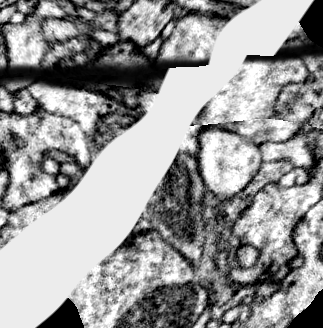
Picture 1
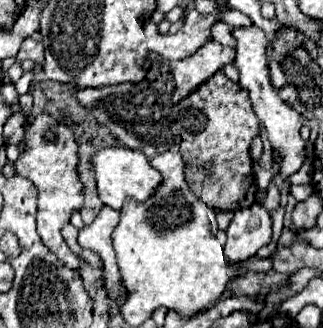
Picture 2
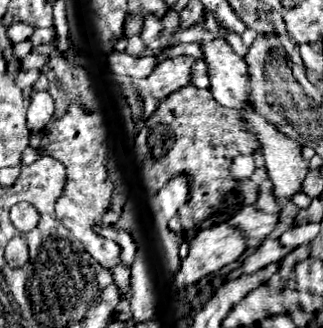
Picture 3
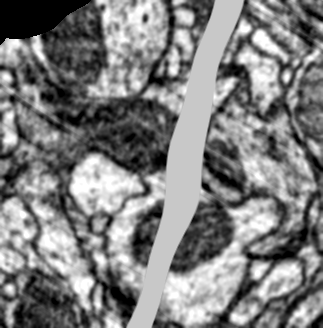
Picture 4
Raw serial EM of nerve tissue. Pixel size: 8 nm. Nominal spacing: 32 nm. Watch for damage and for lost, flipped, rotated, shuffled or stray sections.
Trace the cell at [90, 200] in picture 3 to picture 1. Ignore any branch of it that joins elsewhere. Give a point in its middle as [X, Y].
[268, 221]

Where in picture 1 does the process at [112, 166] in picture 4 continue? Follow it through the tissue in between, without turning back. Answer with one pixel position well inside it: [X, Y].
[227, 161]

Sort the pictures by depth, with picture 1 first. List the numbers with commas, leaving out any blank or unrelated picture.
1, 2, 3, 4

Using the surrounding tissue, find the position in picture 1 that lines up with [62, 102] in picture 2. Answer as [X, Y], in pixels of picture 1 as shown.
[217, 273]

